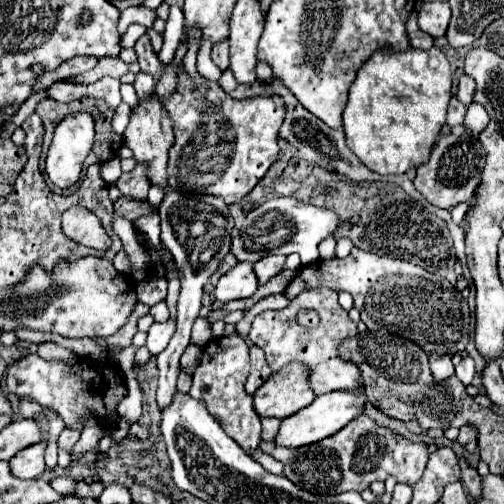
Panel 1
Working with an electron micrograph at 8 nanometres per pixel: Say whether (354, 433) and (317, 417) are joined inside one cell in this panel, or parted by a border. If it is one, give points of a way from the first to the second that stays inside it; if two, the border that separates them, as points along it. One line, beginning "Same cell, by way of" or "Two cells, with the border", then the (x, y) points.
Two cells, with the border (312, 445), (327, 440), (328, 437), (335, 436), (336, 433), (340, 432), (340, 429), (343, 429), (349, 422), (356, 420), (356, 417), (363, 414)

